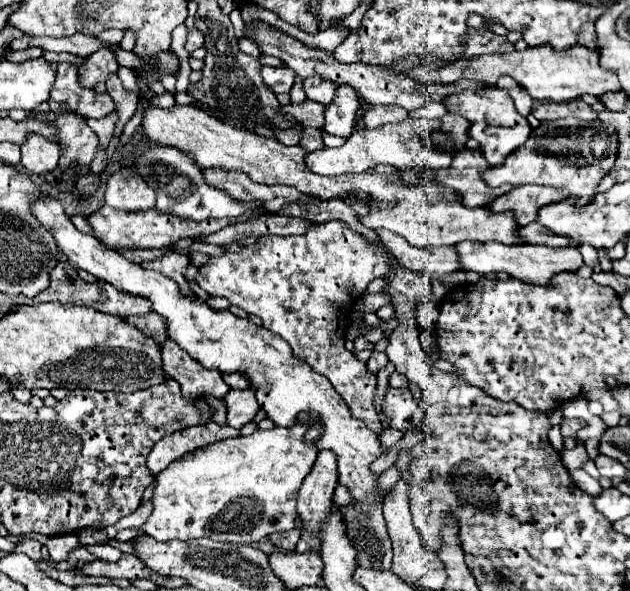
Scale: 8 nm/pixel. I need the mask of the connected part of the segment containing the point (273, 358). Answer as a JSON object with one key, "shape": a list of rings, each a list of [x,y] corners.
{"shape":[[[40,193],[32,201],[32,215],[36,215],[42,227],[48,229],[62,255],[66,255],[66,259],[78,269],[84,269],[96,279],[120,287],[120,291],[146,295],[152,299],[152,309],[164,315],[168,323],[168,335],[182,349],[186,349],[192,359],[198,359],[198,363],[202,363],[206,369],[218,369],[222,373],[248,373],[250,389],[256,393],[260,407],[264,407],[274,425],[291,427],[297,423],[299,413],[318,413],[324,421],[324,435],[316,441],[316,447],[330,449],[336,455],[340,475],[338,481],[352,491],[356,501],[376,501],[376,477],[372,477],[368,469],[370,463],[380,455],[380,441],[376,433],[368,431],[364,423],[348,415],[348,407],[332,383],[328,383],[324,375],[312,371],[308,363],[296,359],[284,339],[264,327],[256,327],[248,319],[234,317],[230,311],[214,311],[202,299],[192,301],[184,297],[172,279],[156,271],[142,269],[140,265],[126,261],[118,251],[104,247],[96,237],[80,233],[66,215],[62,201],[48,193]]]}

